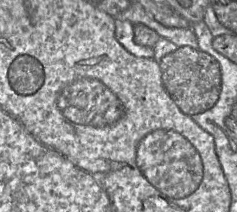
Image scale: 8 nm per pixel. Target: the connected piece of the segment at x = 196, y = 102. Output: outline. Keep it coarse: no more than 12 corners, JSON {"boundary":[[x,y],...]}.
{"boundary":[[180,46],[159,61],[162,82],[189,116],[212,108],[221,70]]}

